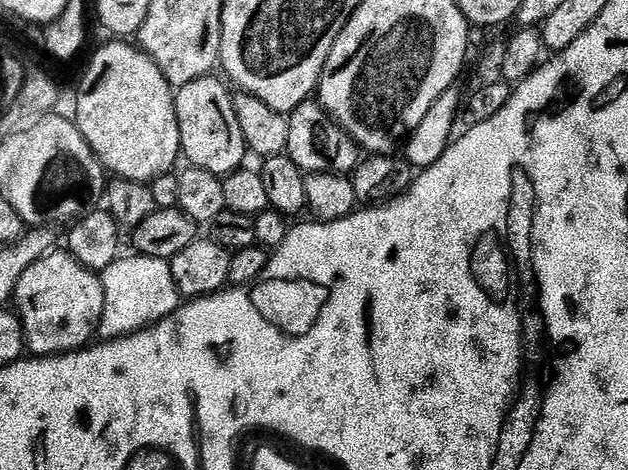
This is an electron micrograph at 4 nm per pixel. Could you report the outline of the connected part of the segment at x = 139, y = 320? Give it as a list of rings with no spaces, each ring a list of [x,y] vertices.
[[[123,256],[109,266],[110,274],[105,274],[106,311],[104,329],[111,338],[128,333],[137,333],[156,321],[163,321],[168,315],[177,313],[184,297],[178,294],[178,281],[174,278],[173,264],[155,257]]]

